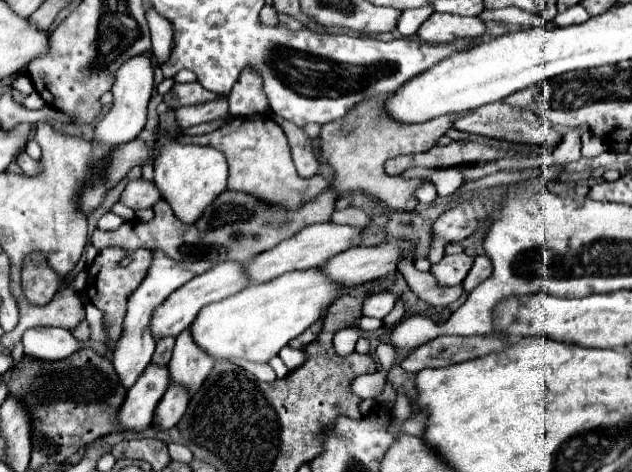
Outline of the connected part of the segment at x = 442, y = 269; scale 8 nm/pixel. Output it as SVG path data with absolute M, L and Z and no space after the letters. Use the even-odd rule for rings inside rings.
M466 252L452 254L452 256L446 254L440 264L430 268L430 272L436 276L440 286L456 286L456 284L462 284L468 270L472 268L472 262L474 258L468 256Z

